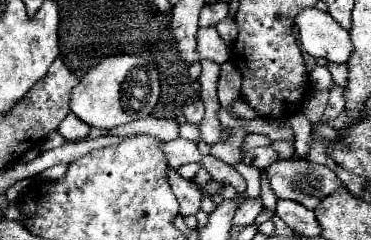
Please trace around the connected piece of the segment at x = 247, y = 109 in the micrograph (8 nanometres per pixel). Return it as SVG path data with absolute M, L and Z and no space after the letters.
M234 101L234 107L232 107L234 115L238 117L244 117L244 119L258 119L258 113L244 101Z

